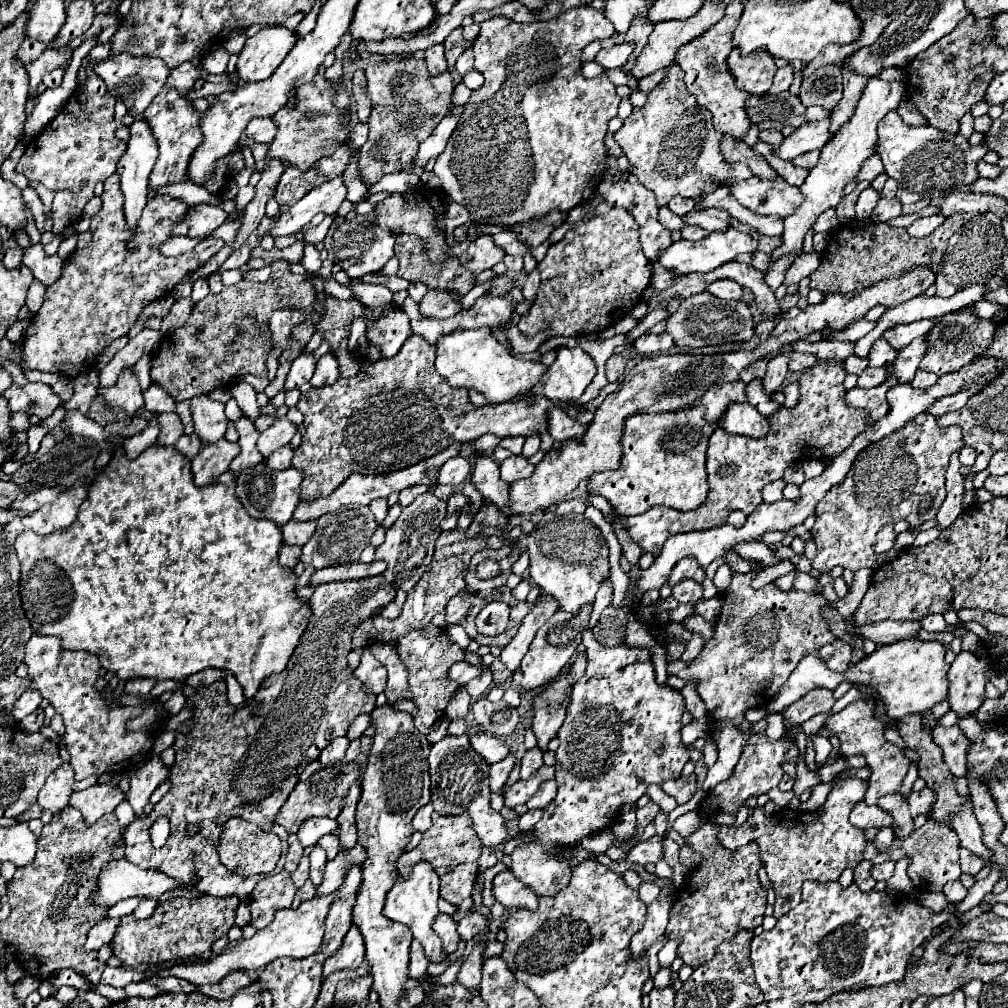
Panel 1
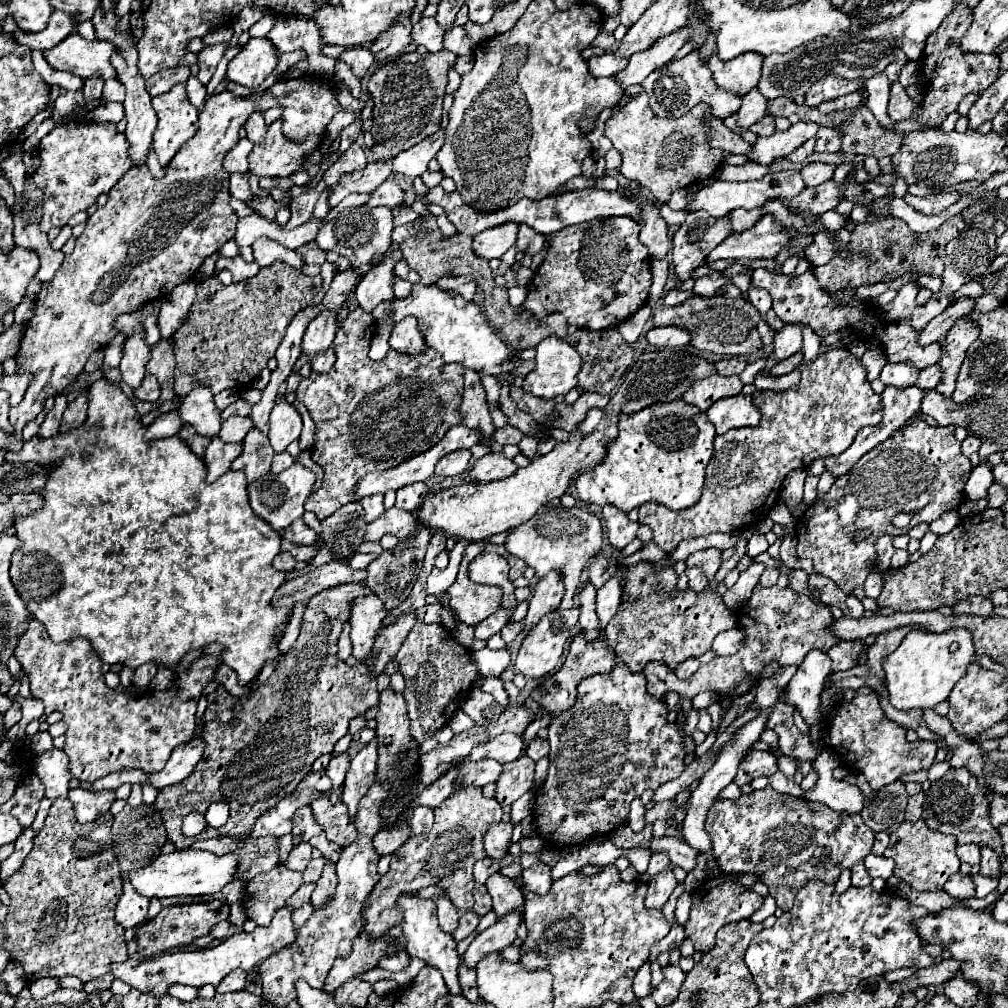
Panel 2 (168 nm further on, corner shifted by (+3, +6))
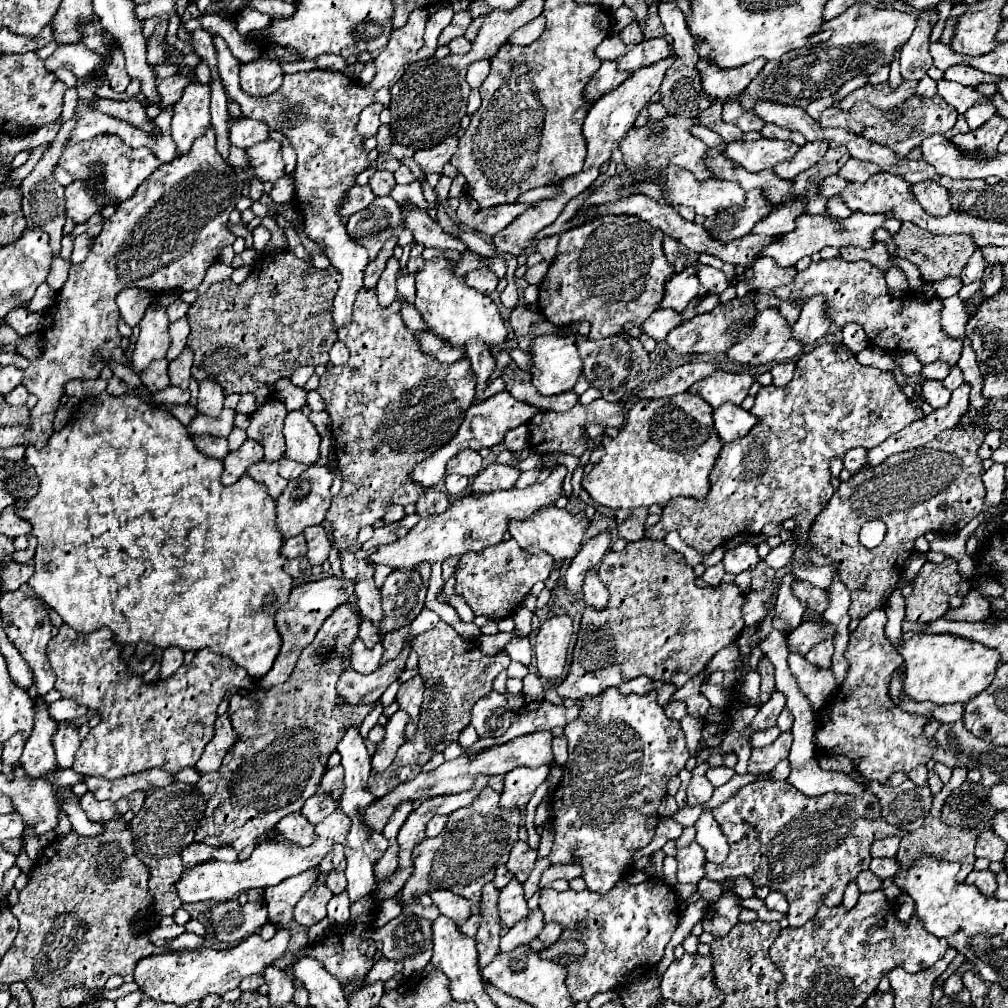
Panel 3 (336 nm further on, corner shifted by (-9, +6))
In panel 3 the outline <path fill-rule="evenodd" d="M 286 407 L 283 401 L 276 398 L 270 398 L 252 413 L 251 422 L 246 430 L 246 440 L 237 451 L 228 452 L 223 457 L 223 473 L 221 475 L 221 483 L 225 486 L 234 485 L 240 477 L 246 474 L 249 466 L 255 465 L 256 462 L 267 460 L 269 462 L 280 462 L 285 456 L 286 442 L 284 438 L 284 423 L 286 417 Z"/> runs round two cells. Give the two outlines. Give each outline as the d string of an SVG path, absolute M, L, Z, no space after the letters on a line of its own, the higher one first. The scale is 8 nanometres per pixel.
M272 397L269 401L259 406L257 411L252 413L249 427L245 429L247 438L258 441L259 445L263 447L265 460L269 462L280 462L285 456L286 442L283 428L286 411L283 401Z
M246 438L237 451L228 452L223 457L223 473L221 483L225 486L234 485L246 474L249 466L265 460L263 447L258 441Z

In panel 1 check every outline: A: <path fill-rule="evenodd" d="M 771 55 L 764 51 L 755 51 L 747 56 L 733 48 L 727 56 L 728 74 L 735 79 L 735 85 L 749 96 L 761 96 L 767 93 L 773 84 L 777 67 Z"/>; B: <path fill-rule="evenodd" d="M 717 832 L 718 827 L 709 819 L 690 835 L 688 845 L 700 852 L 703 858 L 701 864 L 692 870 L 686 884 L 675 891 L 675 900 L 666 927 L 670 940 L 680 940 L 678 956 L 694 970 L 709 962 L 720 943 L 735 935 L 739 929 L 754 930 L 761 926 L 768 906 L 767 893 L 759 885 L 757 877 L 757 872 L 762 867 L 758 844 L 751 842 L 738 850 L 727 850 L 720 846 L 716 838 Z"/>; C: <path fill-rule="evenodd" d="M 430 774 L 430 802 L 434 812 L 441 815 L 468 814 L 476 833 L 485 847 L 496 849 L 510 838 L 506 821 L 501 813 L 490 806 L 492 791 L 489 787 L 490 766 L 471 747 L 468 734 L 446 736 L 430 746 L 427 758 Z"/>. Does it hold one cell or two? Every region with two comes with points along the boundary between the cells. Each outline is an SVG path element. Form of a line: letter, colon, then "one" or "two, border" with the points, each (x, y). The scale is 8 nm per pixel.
A: one
B: one
C: one

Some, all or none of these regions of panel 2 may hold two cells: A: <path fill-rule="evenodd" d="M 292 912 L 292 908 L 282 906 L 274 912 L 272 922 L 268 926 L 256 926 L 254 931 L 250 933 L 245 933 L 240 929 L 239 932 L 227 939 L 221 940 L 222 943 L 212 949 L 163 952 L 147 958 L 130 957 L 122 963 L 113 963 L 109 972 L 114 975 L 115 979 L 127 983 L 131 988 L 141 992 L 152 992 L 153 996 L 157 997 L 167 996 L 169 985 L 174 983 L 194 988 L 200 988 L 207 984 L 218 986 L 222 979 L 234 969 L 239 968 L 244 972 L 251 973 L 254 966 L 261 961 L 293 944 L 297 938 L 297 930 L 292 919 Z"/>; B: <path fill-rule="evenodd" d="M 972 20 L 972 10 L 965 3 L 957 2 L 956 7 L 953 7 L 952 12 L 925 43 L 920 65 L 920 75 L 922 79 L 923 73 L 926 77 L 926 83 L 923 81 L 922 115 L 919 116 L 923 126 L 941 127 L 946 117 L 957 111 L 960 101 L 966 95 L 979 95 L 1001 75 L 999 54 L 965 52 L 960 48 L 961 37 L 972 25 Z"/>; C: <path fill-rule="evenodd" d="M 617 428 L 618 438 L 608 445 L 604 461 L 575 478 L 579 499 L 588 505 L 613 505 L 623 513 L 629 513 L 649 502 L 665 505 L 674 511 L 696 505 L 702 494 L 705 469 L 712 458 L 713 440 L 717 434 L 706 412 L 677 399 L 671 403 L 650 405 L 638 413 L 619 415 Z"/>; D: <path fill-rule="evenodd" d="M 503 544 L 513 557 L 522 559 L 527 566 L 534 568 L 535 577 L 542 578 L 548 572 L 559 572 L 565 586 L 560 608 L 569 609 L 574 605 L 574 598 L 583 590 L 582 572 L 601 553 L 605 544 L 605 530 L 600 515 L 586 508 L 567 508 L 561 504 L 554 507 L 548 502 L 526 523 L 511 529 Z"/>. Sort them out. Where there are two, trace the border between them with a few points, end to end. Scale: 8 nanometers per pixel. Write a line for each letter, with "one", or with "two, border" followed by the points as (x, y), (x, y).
A: one
B: one
C: one
D: one

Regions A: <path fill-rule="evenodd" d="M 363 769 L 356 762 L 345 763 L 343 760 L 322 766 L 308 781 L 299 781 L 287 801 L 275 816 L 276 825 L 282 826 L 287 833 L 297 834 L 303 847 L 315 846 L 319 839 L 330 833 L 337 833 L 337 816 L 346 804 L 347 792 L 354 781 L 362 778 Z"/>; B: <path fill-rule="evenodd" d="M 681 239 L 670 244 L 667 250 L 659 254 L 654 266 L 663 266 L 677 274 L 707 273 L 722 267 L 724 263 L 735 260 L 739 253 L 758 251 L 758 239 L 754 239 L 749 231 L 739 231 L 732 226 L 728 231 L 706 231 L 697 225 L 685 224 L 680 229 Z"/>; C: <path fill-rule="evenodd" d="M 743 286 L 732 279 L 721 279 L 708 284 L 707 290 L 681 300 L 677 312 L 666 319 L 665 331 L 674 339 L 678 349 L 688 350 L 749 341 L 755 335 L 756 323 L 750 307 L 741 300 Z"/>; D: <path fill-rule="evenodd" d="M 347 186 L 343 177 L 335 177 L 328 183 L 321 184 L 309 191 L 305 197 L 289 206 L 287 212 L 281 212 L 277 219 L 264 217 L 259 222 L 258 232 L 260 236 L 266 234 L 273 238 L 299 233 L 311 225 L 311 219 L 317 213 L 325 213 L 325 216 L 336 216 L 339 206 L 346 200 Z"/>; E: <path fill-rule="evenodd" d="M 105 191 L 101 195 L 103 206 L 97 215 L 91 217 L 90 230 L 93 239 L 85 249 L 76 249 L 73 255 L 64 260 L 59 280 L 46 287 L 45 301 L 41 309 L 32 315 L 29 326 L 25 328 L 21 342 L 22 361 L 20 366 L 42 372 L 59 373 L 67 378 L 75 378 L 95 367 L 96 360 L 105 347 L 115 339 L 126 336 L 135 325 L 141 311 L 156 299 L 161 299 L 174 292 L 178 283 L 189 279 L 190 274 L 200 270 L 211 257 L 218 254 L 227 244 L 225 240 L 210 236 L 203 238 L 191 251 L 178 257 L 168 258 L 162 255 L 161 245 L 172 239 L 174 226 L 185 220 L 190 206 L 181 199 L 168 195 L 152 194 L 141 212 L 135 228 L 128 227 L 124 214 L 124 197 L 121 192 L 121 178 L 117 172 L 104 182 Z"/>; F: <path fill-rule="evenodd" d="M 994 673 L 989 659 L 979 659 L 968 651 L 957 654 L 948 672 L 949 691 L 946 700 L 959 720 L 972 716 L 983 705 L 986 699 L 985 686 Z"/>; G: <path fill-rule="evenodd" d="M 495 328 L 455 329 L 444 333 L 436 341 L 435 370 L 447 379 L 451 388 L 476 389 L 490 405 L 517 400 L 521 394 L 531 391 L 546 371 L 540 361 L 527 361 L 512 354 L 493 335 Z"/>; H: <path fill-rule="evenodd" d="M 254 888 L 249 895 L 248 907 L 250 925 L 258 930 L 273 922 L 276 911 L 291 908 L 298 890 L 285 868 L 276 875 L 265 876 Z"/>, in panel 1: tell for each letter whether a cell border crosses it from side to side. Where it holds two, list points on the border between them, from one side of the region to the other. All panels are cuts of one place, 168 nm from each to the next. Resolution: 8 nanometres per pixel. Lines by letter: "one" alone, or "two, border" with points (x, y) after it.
A: two, border (336, 819), (323, 815), (307, 818), (298, 827), (296, 833)
B: two, border (710, 232), (701, 240), (681, 239)
C: two, border (706, 291), (716, 298), (740, 300)
D: one
E: one
F: one
G: one
H: one

